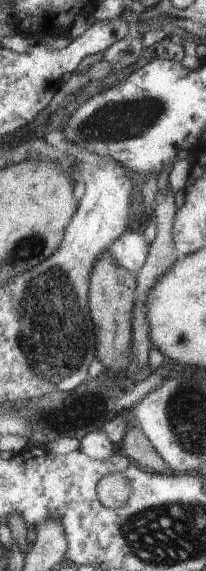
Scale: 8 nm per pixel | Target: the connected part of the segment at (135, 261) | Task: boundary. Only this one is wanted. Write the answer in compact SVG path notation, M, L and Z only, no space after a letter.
M126 230L109 247L109 257L124 269L136 274L142 269L149 252L141 230Z

